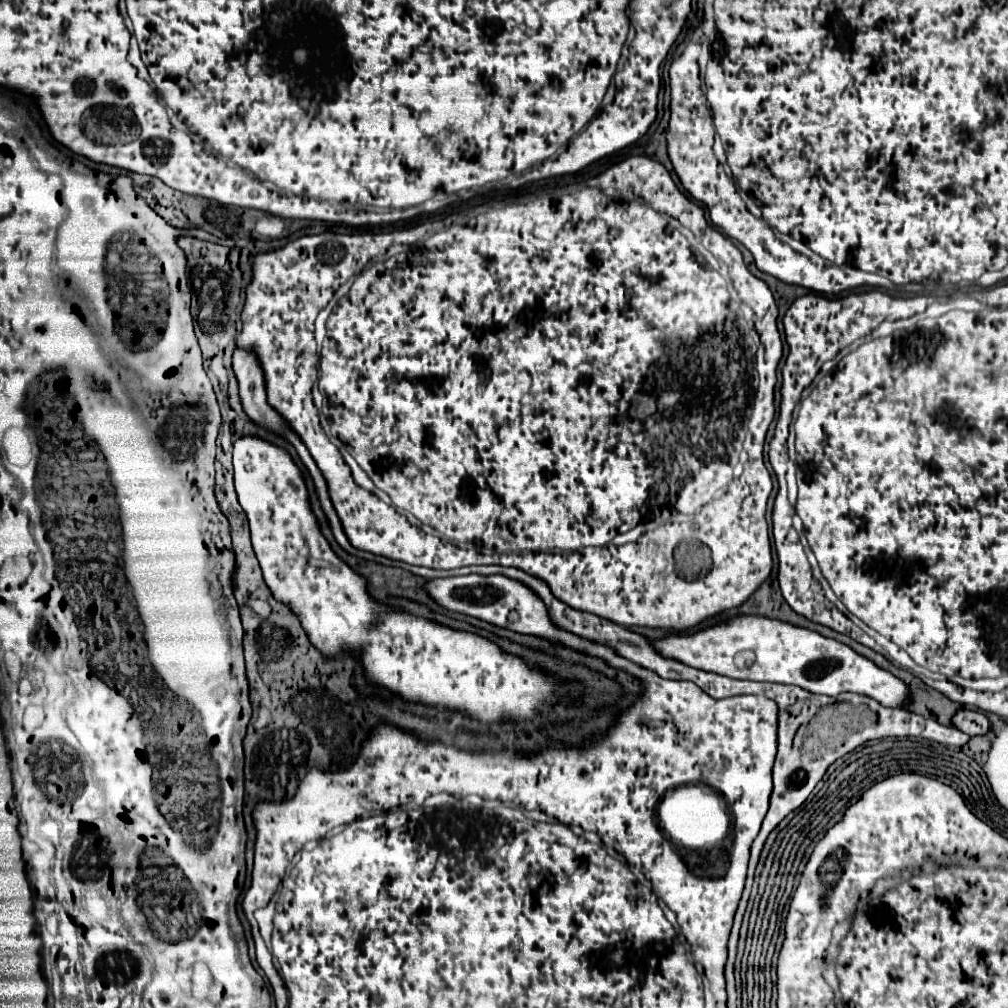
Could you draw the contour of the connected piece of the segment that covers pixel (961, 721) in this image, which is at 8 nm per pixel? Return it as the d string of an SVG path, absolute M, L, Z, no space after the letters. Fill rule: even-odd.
M959 710L953 716L953 724L969 736L985 736L991 730L989 718L977 710Z

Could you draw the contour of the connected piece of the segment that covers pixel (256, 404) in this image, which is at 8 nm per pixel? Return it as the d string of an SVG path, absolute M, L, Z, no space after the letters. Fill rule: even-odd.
M237 348L233 354L233 370L239 380L241 404L245 406L247 416L273 432L285 430L285 438L295 446L295 450L301 458L301 454L307 450L307 446L303 444L299 434L295 434L295 430L291 430L287 420L267 402L265 374L263 374L257 354L247 348Z

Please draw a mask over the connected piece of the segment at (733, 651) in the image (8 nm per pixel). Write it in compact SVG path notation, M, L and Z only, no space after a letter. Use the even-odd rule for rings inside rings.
M739 616L727 624L717 624L689 636L667 636L657 640L655 648L663 656L683 660L687 666L739 680L795 684L813 694L825 696L839 696L841 692L865 694L889 708L905 708L913 702L909 686L849 646L833 638L825 638L813 630L763 616Z

